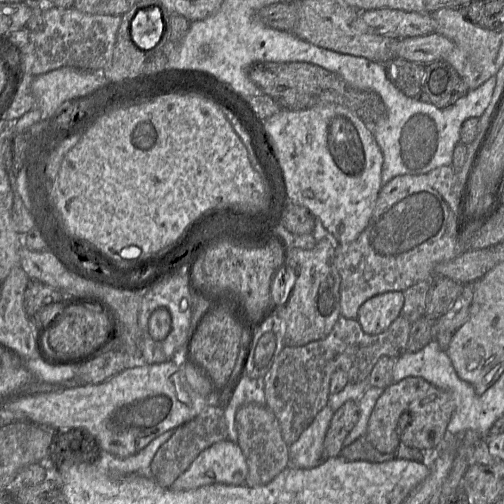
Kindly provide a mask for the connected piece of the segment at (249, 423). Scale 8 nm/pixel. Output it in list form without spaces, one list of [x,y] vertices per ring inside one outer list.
[[[245,403],[236,412],[237,444],[248,466],[245,484],[250,487],[269,483],[289,466],[289,448],[282,438],[279,422],[267,405]]]

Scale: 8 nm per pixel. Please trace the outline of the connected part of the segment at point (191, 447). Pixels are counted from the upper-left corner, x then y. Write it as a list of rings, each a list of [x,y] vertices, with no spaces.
[[[209,404],[195,418],[175,429],[171,437],[158,449],[150,466],[151,478],[160,486],[169,488],[203,450],[227,439],[224,408],[220,405]]]

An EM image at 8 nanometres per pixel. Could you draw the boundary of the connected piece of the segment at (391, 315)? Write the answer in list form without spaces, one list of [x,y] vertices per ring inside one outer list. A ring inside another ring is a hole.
[[[389,291],[367,299],[359,308],[357,321],[367,334],[380,334],[402,314],[404,294]]]

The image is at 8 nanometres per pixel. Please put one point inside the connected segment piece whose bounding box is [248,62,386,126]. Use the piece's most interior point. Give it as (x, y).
(295, 85)

